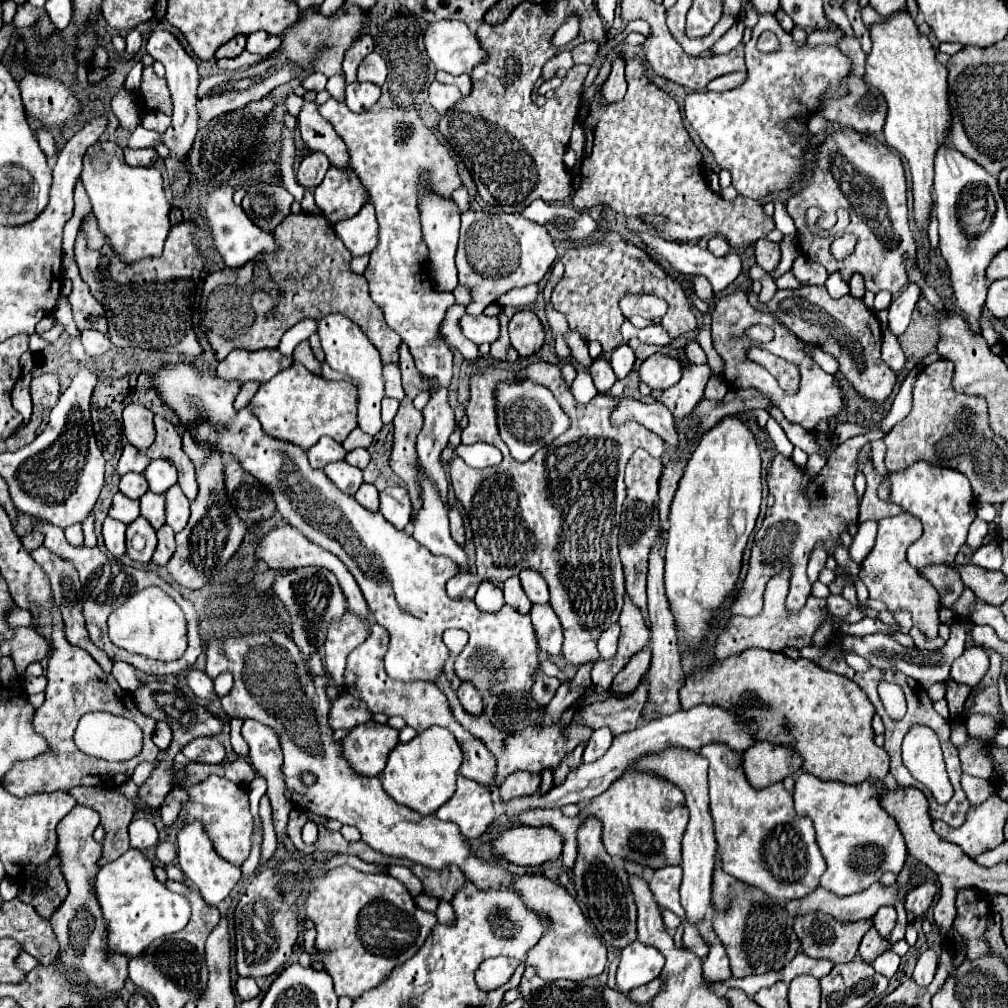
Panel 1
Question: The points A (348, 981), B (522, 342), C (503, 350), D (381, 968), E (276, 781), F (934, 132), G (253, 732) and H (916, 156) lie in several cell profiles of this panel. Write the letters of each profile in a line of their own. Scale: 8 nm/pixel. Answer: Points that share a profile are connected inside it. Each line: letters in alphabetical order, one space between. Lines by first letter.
A D
B
C
E G
F H

